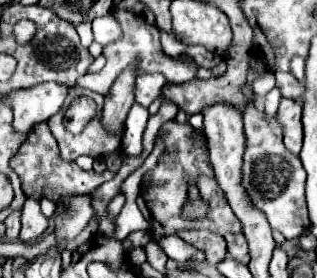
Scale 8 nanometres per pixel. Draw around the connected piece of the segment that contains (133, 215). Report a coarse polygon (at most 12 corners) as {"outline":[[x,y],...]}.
{"outline":[[126,199],[116,217],[114,237],[124,241],[132,231],[148,231],[136,199]]}

